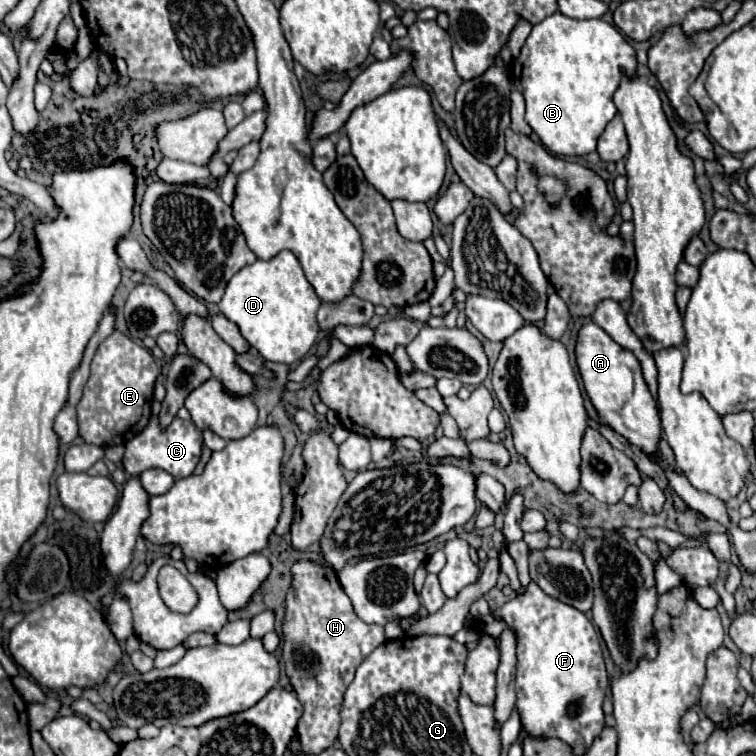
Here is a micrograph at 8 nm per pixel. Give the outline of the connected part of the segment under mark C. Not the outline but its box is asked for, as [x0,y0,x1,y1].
[122,415,202,479]

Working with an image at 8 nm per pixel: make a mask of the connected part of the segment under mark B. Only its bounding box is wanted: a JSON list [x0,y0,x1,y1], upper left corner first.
[518,13,636,157]

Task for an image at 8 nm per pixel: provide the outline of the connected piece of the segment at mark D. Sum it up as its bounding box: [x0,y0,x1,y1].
[218,251,320,365]

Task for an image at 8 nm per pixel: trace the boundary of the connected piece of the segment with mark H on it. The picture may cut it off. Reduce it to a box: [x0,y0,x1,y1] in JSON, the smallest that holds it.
[281,561,386,755]

